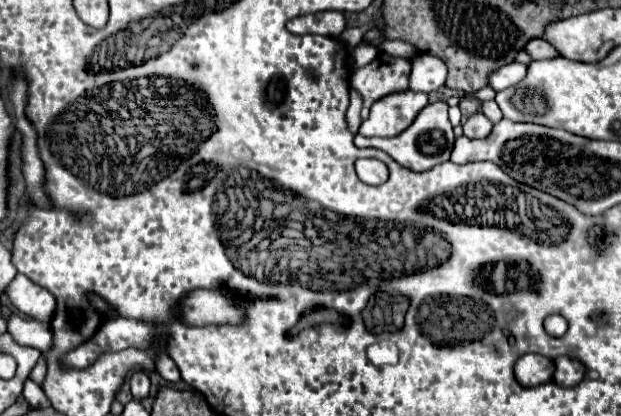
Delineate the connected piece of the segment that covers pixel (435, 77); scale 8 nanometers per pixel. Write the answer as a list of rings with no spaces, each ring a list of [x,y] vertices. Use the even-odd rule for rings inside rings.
[[[416,55],[412,59],[410,91],[430,93],[440,89],[444,81],[446,81],[446,65],[442,59],[432,55]]]

